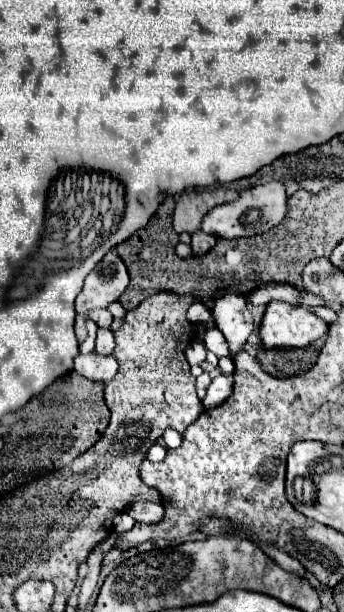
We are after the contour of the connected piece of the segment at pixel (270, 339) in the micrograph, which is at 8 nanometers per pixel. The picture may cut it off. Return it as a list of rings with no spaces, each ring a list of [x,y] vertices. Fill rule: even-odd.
[[[284,301],[268,303],[258,331],[266,349],[306,347],[326,333],[328,325],[308,307],[294,307]]]

